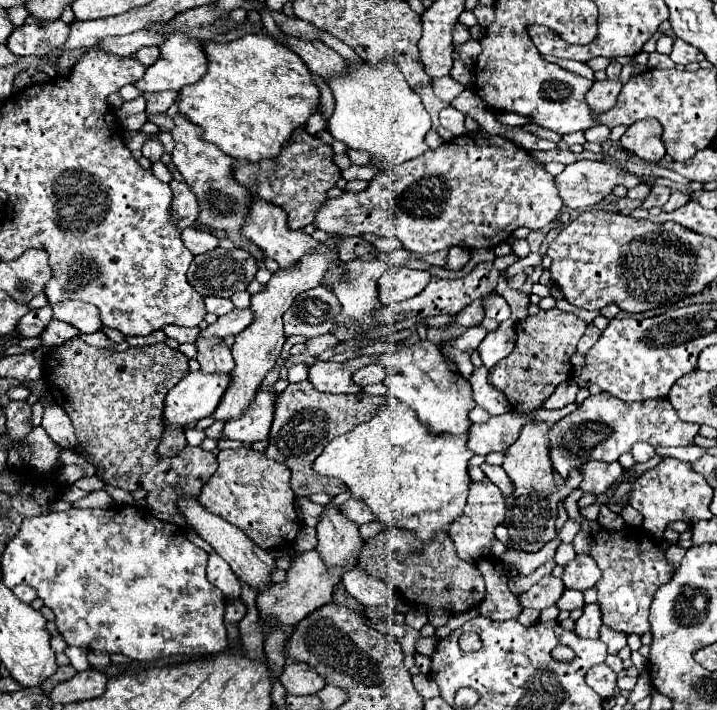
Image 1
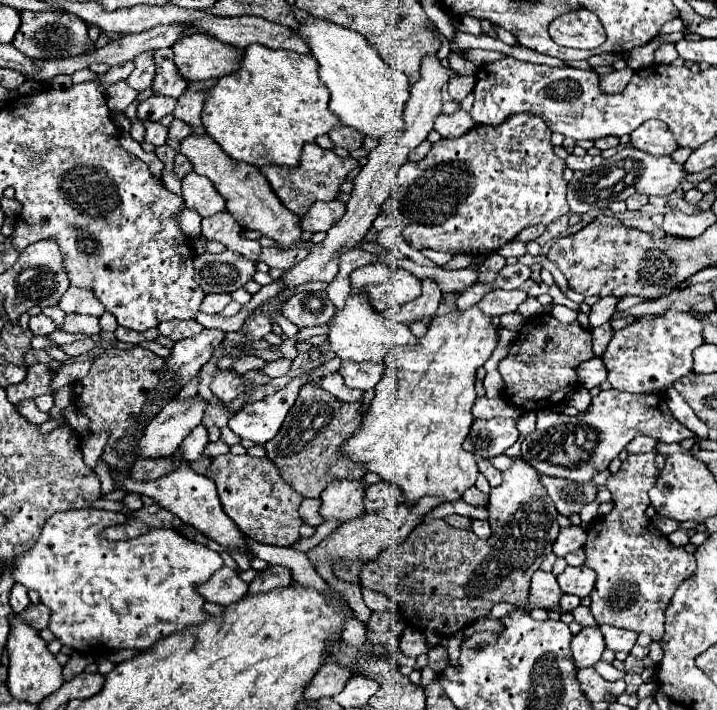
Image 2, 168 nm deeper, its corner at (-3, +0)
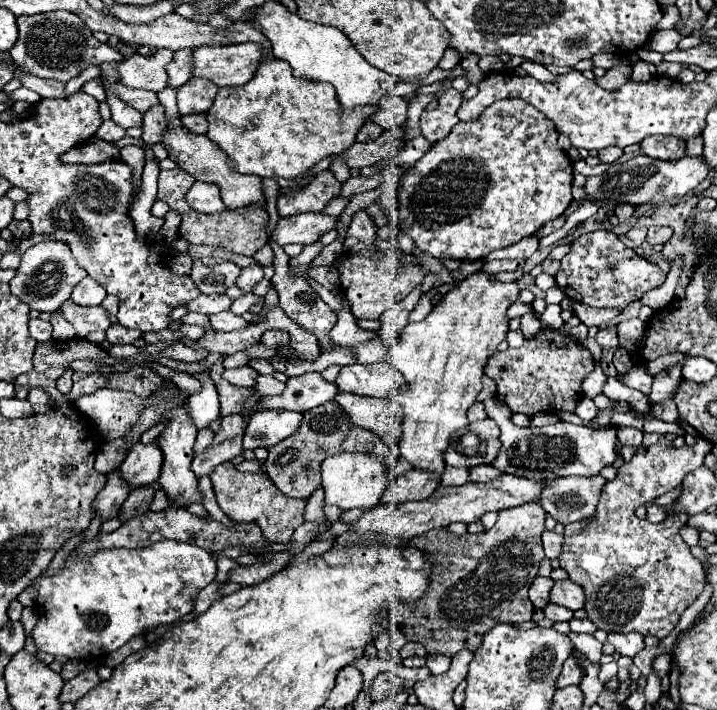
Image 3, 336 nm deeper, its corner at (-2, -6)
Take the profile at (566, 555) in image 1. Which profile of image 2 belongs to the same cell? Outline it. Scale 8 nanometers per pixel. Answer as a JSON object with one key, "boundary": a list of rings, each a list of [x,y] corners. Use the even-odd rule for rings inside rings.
{"boundary":[[[581,526],[561,528],[559,536],[557,536],[555,544],[553,544],[553,554],[563,558],[565,554],[569,554],[573,550],[581,550],[583,544],[585,544],[585,540],[587,540],[587,534],[585,534],[585,530]]]}

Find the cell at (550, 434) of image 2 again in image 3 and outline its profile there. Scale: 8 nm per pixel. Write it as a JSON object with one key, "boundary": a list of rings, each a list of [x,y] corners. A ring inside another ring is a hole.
{"boundary":[[[498,398],[484,400],[484,406],[486,406],[488,416],[492,420],[496,420],[496,424],[500,426],[502,450],[498,452],[492,466],[506,474],[534,478],[534,480],[572,476],[572,474],[588,478],[588,476],[600,474],[602,468],[612,466],[614,460],[618,458],[616,426],[590,428],[584,424],[560,422],[558,426],[550,424],[550,426],[542,426],[542,428],[518,428],[508,420],[508,406],[504,406]]]}

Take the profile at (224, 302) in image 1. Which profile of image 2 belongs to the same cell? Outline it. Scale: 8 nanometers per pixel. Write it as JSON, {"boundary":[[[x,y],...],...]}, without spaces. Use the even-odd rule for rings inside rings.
{"boundary":[[[207,294],[199,310],[205,314],[219,314],[231,302],[231,294]]]}

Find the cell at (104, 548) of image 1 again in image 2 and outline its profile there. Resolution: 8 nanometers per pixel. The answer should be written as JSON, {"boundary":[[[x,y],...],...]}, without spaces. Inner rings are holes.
{"boundary":[[[97,508],[57,512],[45,522],[37,544],[15,560],[15,580],[27,590],[39,594],[41,602],[51,610],[49,630],[61,644],[77,652],[89,652],[95,648],[147,650],[153,642],[209,618],[209,614],[203,612],[205,600],[197,592],[197,584],[209,580],[213,572],[223,566],[223,558],[207,546],[191,542],[177,530],[167,528],[155,528],[125,542],[109,542],[101,538],[99,532],[103,528],[117,526],[125,520],[127,516],[119,512]]]}

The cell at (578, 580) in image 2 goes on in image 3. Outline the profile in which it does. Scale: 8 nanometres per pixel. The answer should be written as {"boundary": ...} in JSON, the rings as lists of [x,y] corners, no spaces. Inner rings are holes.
{"boundary":[[[570,578],[566,580],[558,580],[554,584],[554,588],[550,590],[550,602],[566,606],[570,610],[578,610],[584,606],[584,588],[576,586]]]}

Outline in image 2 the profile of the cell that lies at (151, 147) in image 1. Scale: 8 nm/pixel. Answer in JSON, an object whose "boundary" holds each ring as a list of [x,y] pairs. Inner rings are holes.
{"boundary":[[[145,120],[145,142],[151,142],[155,146],[161,146],[165,144],[167,140],[167,128],[161,126],[159,122],[151,122],[151,120]]]}

